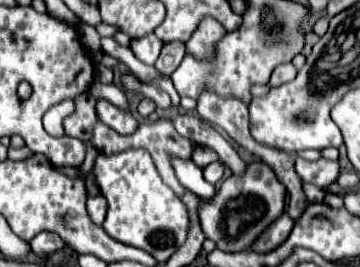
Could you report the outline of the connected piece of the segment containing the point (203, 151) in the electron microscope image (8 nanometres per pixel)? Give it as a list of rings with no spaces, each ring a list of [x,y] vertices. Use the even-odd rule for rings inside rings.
[[[198,145],[198,147],[194,149],[194,153],[192,153],[192,161],[194,161],[198,167],[206,167],[208,163],[212,163],[212,161],[216,161],[216,159],[218,159],[218,155],[216,155],[212,149],[202,147],[202,145]]]

